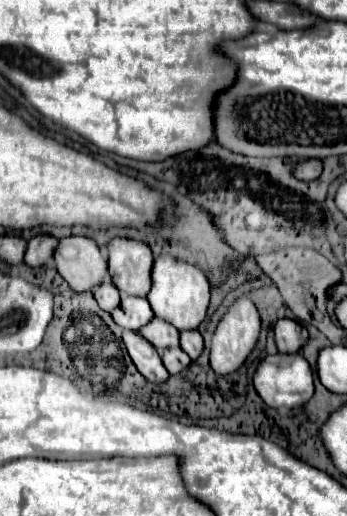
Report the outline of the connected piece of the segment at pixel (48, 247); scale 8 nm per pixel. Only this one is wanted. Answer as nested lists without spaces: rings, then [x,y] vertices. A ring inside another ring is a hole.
[[[50,235],[32,237],[28,241],[28,249],[26,249],[26,257],[24,257],[26,265],[34,267],[34,269],[44,267],[52,259],[52,255],[56,251],[56,245],[58,245],[58,239],[50,237]]]

